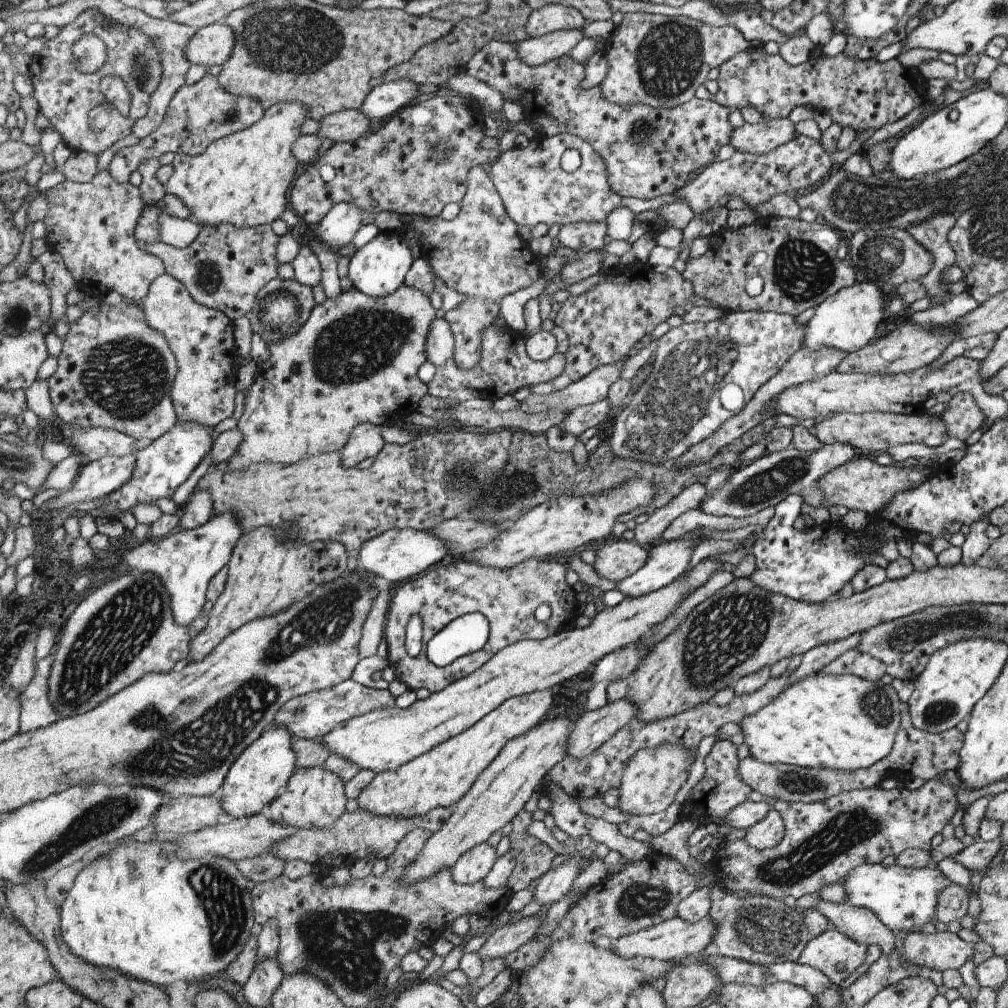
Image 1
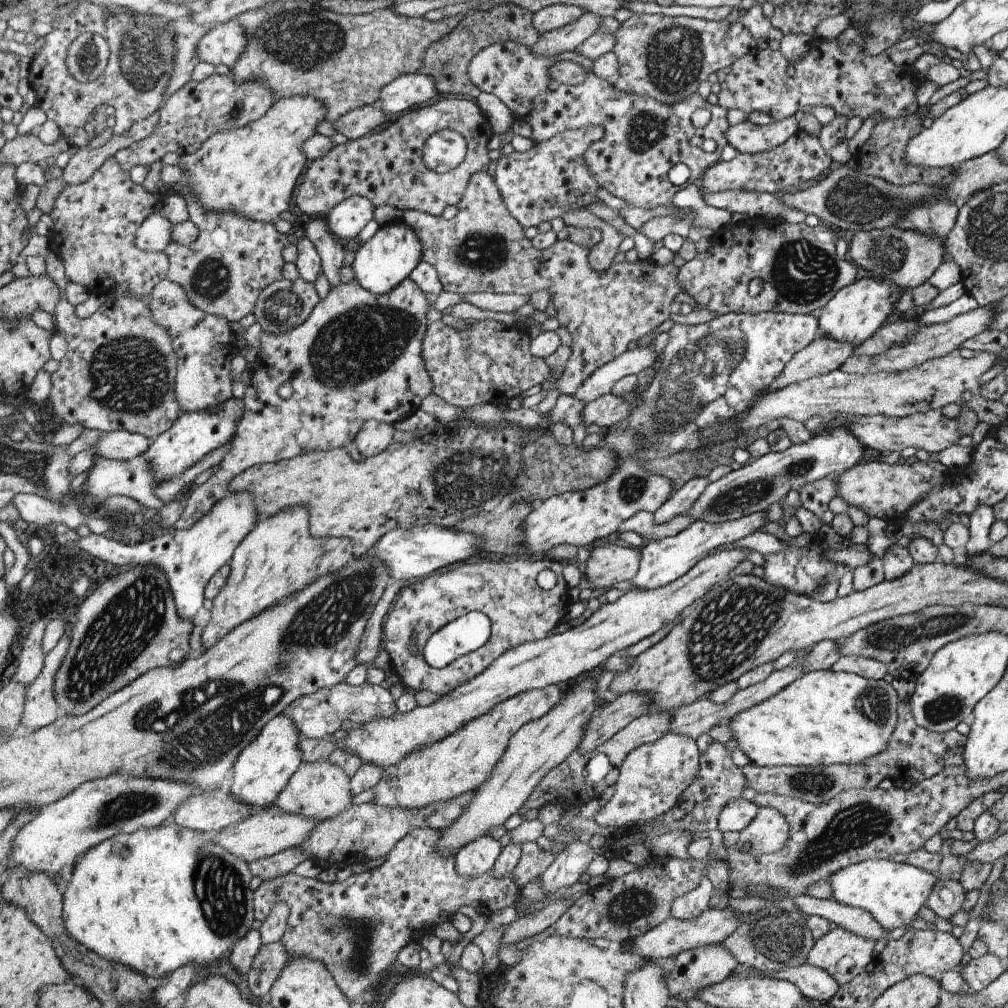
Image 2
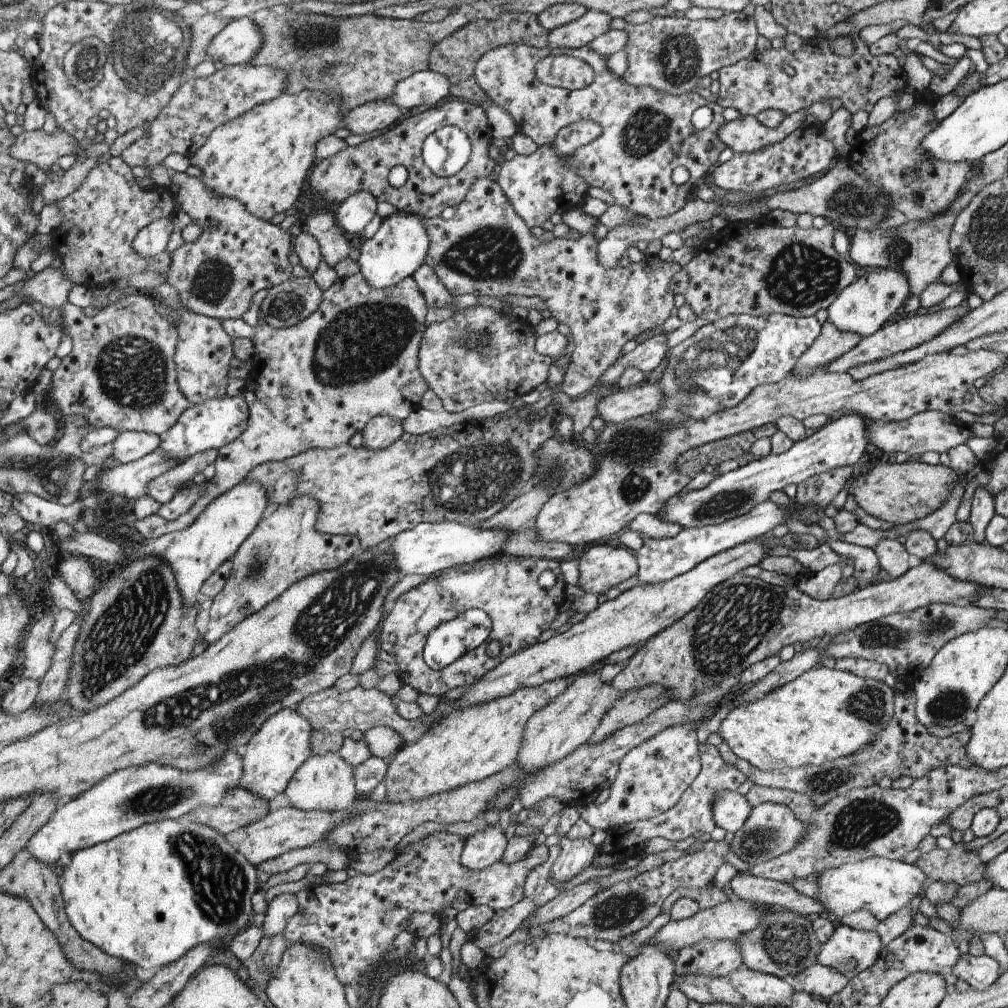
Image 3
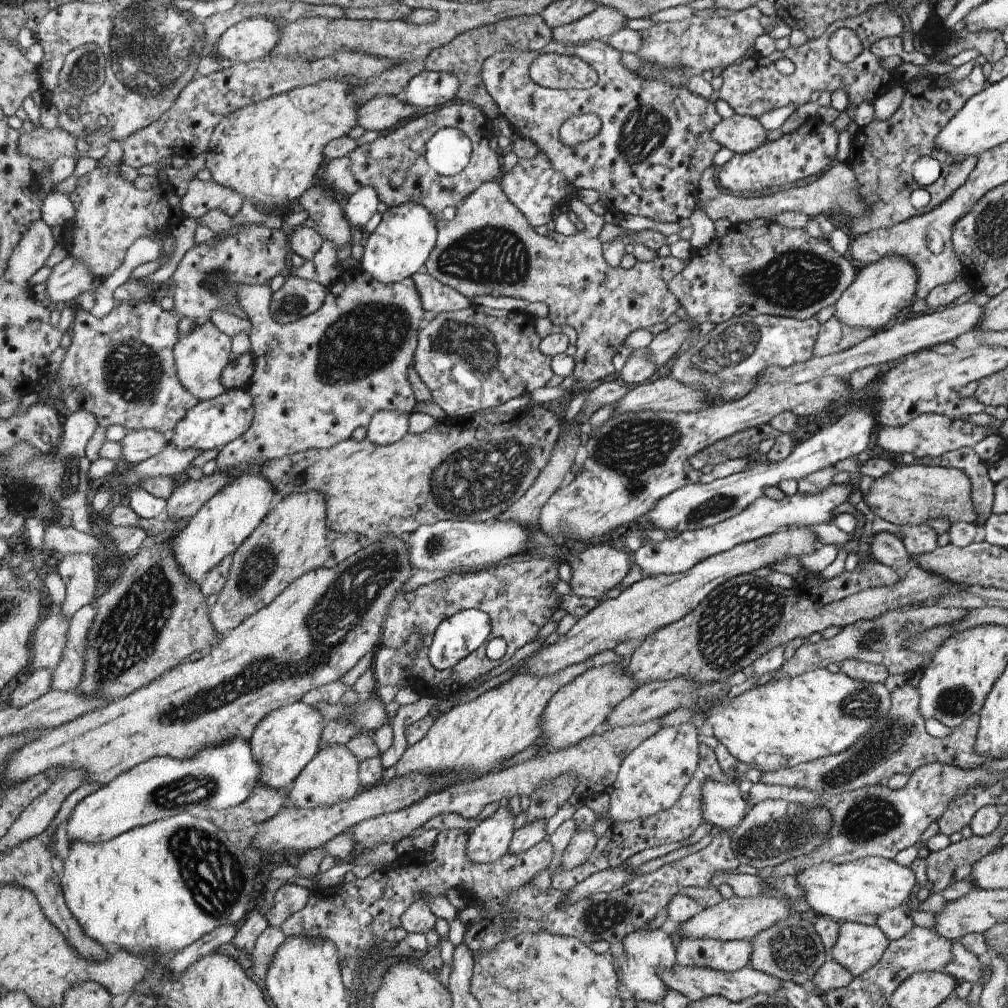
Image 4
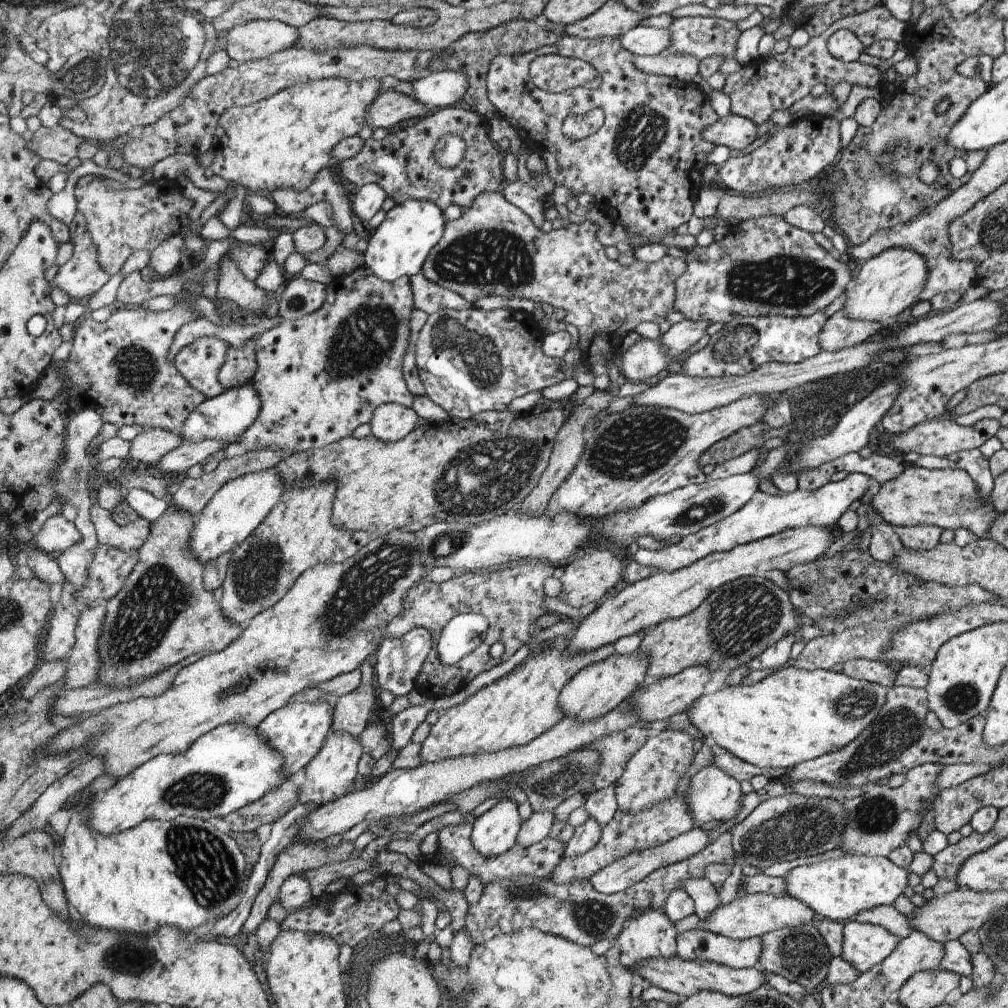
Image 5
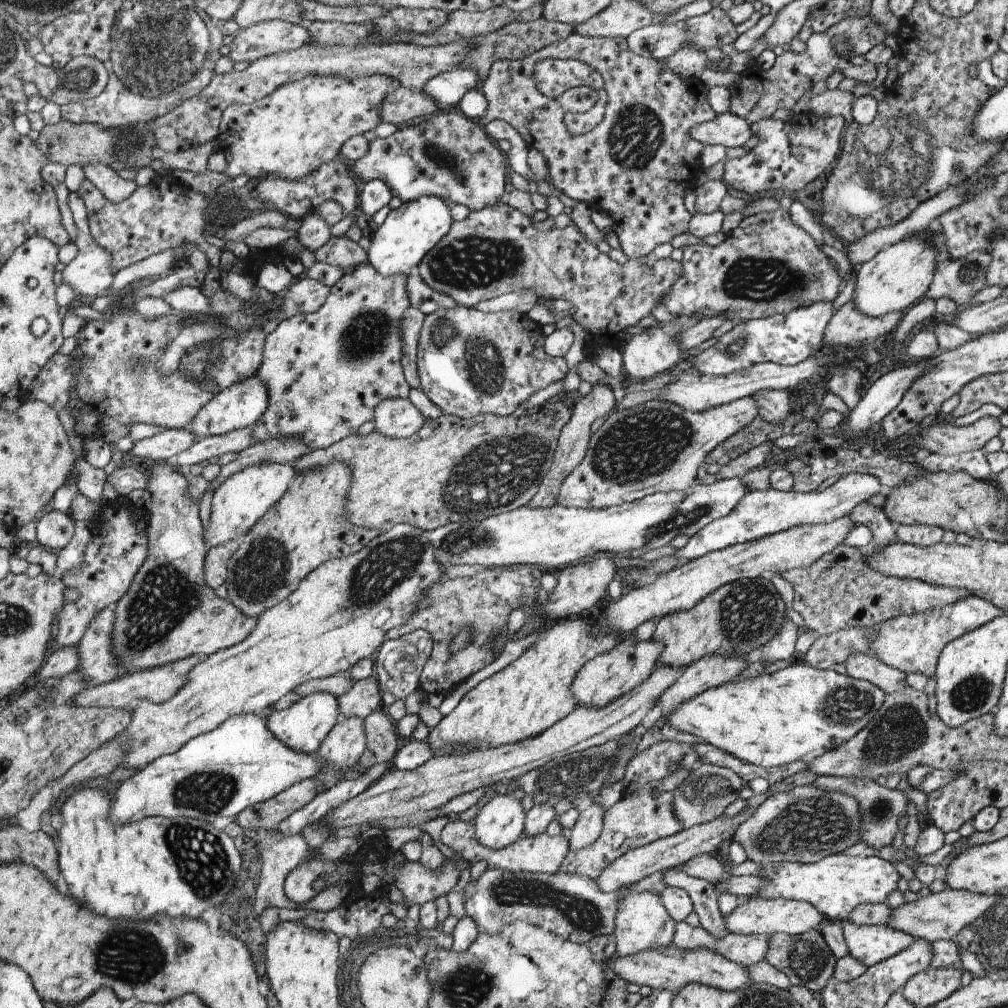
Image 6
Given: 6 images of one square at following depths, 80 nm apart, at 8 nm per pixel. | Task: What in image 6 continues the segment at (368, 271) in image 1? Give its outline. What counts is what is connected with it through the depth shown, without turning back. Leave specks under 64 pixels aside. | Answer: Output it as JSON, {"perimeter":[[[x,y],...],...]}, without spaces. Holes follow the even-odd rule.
{"perimeter":[[[420,196],[418,199],[401,203],[388,212],[387,220],[377,226],[368,250],[369,262],[383,276],[407,274],[410,268],[418,266],[427,254],[450,232],[451,215],[448,205],[441,197]]]}

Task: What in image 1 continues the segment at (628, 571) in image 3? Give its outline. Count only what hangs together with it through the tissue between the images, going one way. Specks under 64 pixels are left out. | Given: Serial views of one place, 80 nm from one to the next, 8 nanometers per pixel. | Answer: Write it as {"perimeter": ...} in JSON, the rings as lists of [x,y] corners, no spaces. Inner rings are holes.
{"perimeter":[[[609,539],[595,551],[593,571],[605,580],[618,582],[646,562],[648,550],[632,541]]]}

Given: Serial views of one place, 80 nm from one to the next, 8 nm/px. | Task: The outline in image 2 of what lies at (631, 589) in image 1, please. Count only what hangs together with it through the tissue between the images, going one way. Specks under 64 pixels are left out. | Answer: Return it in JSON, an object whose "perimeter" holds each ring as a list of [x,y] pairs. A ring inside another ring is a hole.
{"perimeter":[[[759,510],[755,514],[723,523],[694,521],[689,524],[688,528],[673,537],[641,543],[638,546],[641,558],[639,558],[638,570],[635,572],[635,576],[631,578],[631,588],[653,590],[665,586],[685,574],[701,558],[708,556],[709,552],[713,553],[713,550],[723,549],[723,546],[741,540],[741,538],[749,536],[751,532],[756,532],[763,526],[765,526],[765,510]]]}

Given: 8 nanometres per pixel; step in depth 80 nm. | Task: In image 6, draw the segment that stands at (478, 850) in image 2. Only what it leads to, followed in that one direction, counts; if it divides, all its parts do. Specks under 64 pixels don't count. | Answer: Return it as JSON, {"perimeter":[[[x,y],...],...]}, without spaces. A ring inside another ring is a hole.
{"perimeter":[[[513,793],[493,795],[473,819],[475,838],[487,848],[503,848],[519,838],[525,815]]]}

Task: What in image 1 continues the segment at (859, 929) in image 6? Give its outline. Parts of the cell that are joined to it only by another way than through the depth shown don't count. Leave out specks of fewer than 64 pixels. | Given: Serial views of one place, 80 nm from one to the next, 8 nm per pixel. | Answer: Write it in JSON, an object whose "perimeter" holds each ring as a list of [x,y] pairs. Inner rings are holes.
{"perimeter":[[[825,930],[805,944],[796,963],[819,970],[830,983],[838,986],[863,964],[865,950],[865,946],[849,940],[841,932]]]}

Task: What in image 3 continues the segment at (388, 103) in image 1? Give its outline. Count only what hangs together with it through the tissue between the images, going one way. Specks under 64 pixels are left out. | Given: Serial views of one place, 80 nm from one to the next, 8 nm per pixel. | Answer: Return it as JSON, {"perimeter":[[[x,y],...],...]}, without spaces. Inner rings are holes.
{"perimeter":[[[418,71],[395,84],[389,102],[403,111],[417,106],[433,107],[449,95],[447,78],[432,71]]]}

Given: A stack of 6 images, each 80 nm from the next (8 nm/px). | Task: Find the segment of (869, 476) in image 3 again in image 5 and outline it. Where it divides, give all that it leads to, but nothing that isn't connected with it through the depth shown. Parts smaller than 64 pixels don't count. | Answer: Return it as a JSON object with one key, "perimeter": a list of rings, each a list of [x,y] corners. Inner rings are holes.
{"perimeter":[[[904,464],[902,472],[895,478],[879,485],[878,491],[871,500],[871,509],[877,512],[878,516],[887,524],[895,526],[912,527],[915,525],[933,525],[940,529],[958,528],[967,529],[972,532],[975,538],[987,536],[987,530],[991,522],[999,516],[989,498],[987,501],[980,499],[977,485],[971,480],[971,477],[961,469],[924,469]]]}

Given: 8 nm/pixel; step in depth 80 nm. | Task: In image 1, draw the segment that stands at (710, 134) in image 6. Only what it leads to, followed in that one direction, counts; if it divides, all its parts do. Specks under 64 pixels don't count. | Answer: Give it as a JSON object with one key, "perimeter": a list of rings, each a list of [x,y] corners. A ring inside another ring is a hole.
{"perimeter":[[[787,119],[762,120],[758,124],[748,123],[730,133],[729,143],[735,151],[750,154],[767,154],[786,144],[796,136],[792,123]]]}

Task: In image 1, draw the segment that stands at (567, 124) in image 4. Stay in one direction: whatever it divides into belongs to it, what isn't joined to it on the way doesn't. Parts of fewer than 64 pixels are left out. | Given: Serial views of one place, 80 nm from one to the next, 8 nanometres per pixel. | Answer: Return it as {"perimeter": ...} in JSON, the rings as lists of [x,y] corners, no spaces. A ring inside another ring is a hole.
{"perimeter":[[[568,133],[553,137],[537,135],[525,148],[513,146],[491,163],[488,176],[515,225],[599,223],[620,206],[621,196],[615,190],[611,192],[607,184],[603,160],[585,140]]]}

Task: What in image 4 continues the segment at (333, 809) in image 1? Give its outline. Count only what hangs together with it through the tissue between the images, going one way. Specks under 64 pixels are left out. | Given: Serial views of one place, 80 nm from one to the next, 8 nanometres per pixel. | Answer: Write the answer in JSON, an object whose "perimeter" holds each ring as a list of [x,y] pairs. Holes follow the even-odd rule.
{"perimeter":[[[346,744],[324,745],[319,754],[303,769],[301,775],[294,781],[294,787],[289,792],[291,806],[301,809],[316,809],[330,807],[341,801],[349,800],[362,790],[357,770],[357,756],[349,750]]]}

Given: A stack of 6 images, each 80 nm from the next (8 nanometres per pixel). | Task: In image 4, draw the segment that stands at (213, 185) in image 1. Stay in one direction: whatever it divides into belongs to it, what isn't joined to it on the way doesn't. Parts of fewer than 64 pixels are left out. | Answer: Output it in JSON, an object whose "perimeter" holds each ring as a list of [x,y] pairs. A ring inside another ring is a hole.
{"perimeter":[[[345,78],[327,79],[316,85],[309,83],[240,108],[226,116],[214,130],[212,144],[205,152],[205,166],[211,172],[212,180],[247,196],[259,211],[269,214],[275,206],[287,208],[287,202],[297,202],[297,198],[304,196],[314,186],[317,170],[325,162],[327,145],[332,140],[349,134],[359,125],[359,108],[361,106],[357,104],[357,96],[351,92],[349,81]]]}

